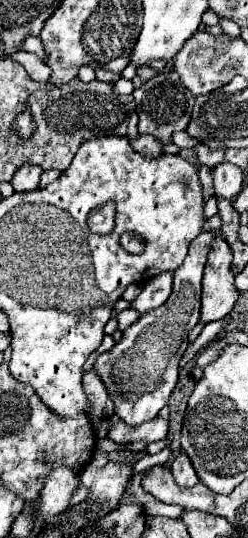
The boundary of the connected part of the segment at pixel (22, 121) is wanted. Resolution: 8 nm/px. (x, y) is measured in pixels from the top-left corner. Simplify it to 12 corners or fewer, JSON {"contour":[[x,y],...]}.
{"contour":[[29,111],[17,117],[19,137],[33,133],[33,119]]}

